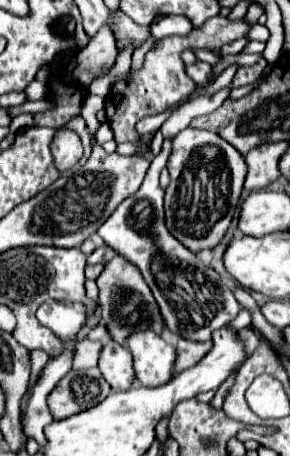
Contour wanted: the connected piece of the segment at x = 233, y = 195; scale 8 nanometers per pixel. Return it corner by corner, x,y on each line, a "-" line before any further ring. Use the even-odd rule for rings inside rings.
185,128
171,140
167,170
171,174
171,184
165,190
165,226
193,252
217,246
241,198
247,174
243,156
213,132

